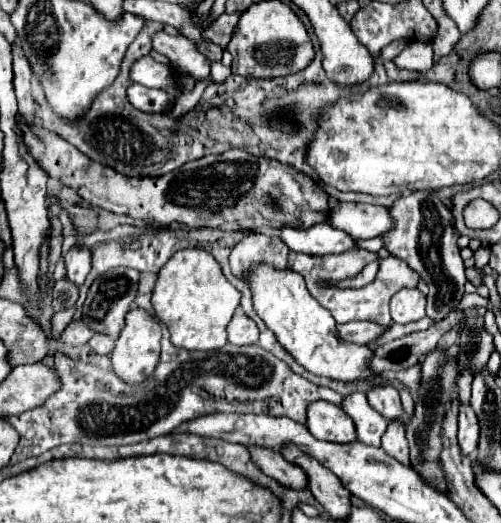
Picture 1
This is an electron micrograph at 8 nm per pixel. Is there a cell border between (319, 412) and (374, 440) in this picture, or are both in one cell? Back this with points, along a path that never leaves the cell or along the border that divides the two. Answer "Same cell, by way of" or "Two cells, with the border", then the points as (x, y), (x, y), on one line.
Two cells, with the border (341, 406), (341, 408), (344, 409), (344, 411), (352, 418), (352, 421), (355, 423), (357, 440)

